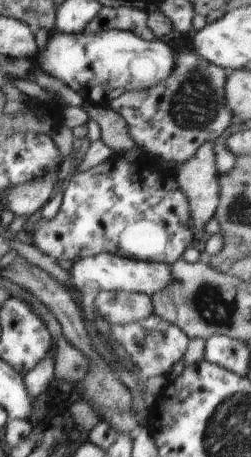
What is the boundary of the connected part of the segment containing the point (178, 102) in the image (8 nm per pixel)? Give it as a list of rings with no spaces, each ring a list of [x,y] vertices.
[[[184,44],[174,49],[174,58],[176,66],[164,82],[146,90],[128,90],[108,106],[122,114],[140,151],[179,166],[192,158],[204,142],[212,142],[227,133],[233,115],[224,98],[228,70],[208,62]]]

